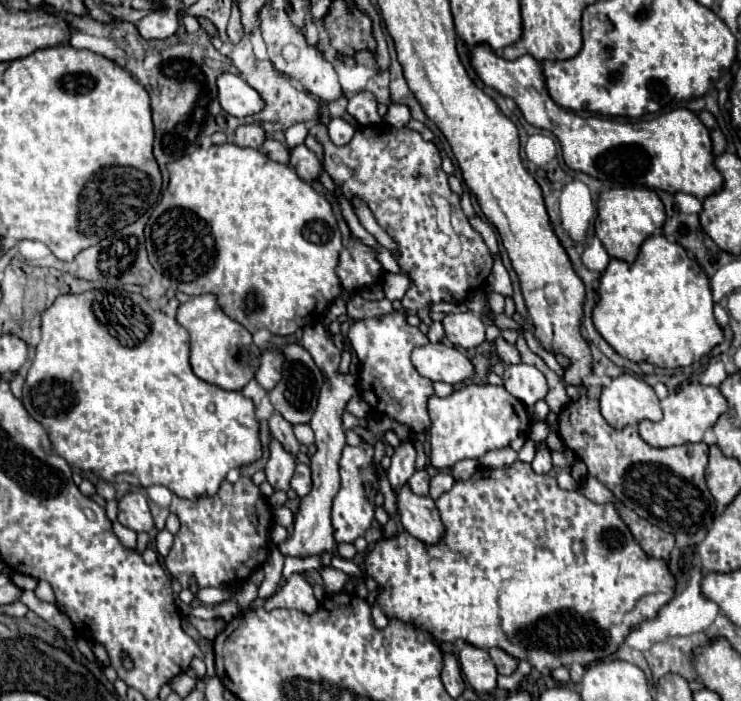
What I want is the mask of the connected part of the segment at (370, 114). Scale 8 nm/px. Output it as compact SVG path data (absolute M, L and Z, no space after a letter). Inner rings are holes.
M358 92L352 100L350 100L350 114L354 114L354 118L360 122L360 124L380 124L382 118L378 116L376 112L376 98L370 94L370 92ZM352 104L354 104L354 110L352 110Z

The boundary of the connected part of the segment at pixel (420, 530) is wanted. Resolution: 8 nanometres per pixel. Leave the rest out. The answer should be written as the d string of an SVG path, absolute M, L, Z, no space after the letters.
M408 486L398 494L398 514L404 530L424 544L438 544L444 536L444 524L430 496L416 496Z

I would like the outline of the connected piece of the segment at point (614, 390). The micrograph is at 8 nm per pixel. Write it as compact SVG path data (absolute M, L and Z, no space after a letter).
M632 374L612 378L612 382L602 388L600 412L614 430L636 426L640 420L662 420L660 402L652 386Z

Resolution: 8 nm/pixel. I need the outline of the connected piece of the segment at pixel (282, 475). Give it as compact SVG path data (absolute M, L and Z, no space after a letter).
M272 440L270 444L270 460L266 464L266 480L274 490L288 490L290 480L294 476L296 460L282 448L278 440Z

